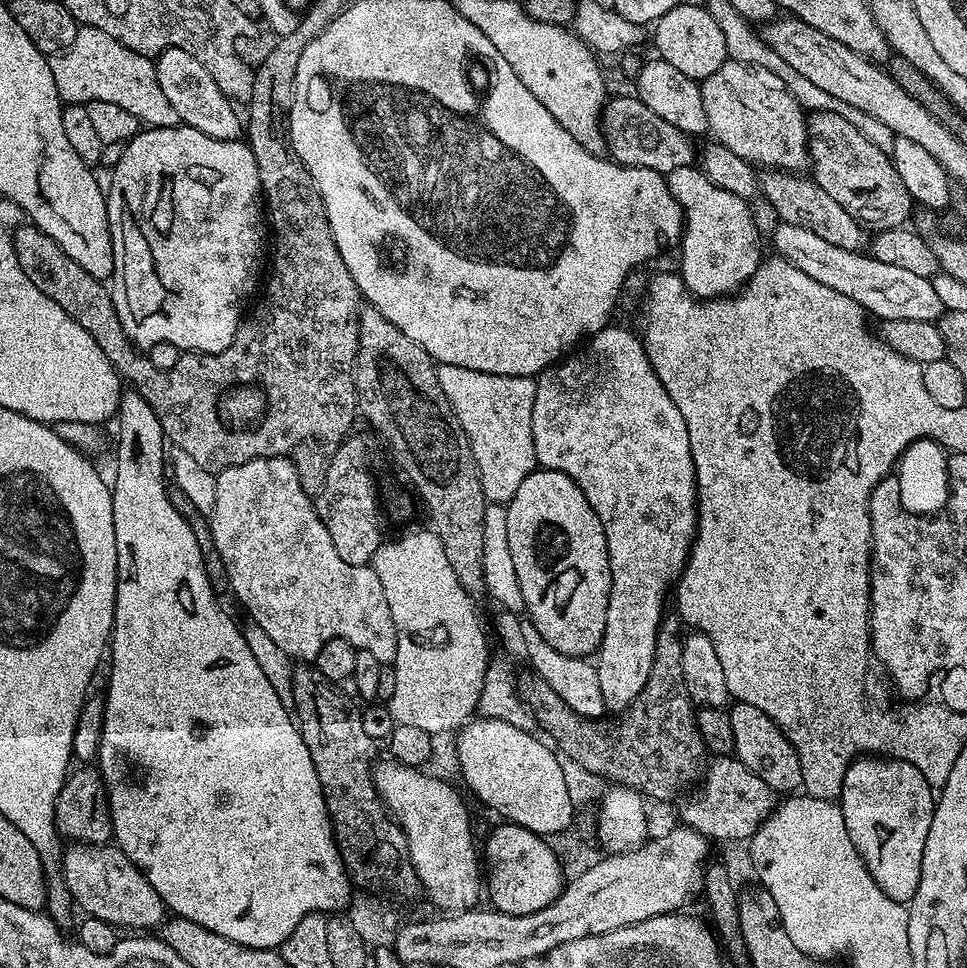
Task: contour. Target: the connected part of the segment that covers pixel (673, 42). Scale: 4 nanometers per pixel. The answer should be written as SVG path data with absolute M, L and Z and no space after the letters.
M682 2L674 6L674 10L666 10L666 14L662 14L662 18L656 20L654 31L656 48L660 51L657 52L659 59L670 62L670 66L686 74L686 78L703 82L710 78L710 74L714 74L714 70L718 70L729 61L726 38L722 35L718 22L714 22L703 3Z

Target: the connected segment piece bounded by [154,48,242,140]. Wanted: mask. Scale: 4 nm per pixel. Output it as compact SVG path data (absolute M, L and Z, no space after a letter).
M168 48L155 57L154 63L158 86L162 86L162 94L166 94L170 106L174 106L181 125L202 130L202 134L210 134L210 138L219 140L235 140L241 135L242 116L236 113L237 105L222 94L218 82L214 82L198 58L181 48Z

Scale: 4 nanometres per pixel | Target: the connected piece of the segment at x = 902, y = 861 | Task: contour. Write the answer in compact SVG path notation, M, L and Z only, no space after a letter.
M857 758L846 770L846 778L842 778L838 803L846 822L846 834L850 834L854 850L858 850L882 894L886 894L886 898L894 898L894 902L907 905L914 898L914 890L918 890L918 878L922 878L922 850L926 850L926 834L930 834L930 822L936 809L934 790L926 778L922 778L922 770L901 760Z

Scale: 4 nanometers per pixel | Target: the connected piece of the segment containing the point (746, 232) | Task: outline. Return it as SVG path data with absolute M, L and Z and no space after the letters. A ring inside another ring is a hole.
M678 166L678 170L666 173L666 179L670 186L670 194L674 194L684 211L684 233L680 236L678 245L678 274L683 278L685 288L700 300L715 300L739 293L762 263L760 232L756 229L755 218L752 217L753 205L738 198L738 194L730 194L730 190L722 190L722 186L714 186L714 182L706 178L704 169L699 166Z

